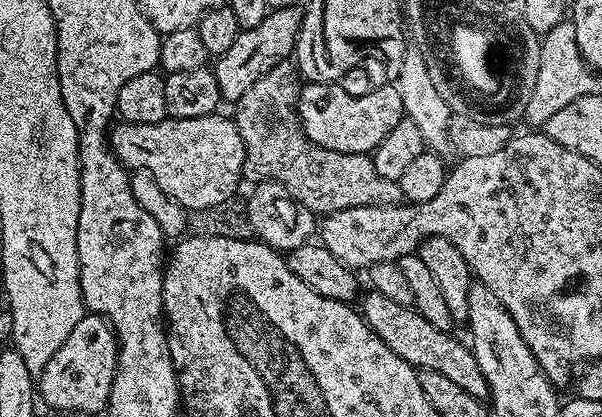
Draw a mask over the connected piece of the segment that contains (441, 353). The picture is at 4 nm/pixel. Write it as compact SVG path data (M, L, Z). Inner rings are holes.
M372 290L366 294L362 295L363 302L359 305L359 312L375 332L375 336L379 336L379 340L383 340L383 344L387 344L387 348L391 348L395 356L407 360L407 364L411 364L417 370L440 372L447 376L447 380L459 384L463 392L479 400L489 398L489 385L483 376L483 368L479 368L479 360L475 360L468 345L461 346L460 340L452 338L453 334L450 331L440 331L434 324L429 324L414 307L397 304L387 296Z

